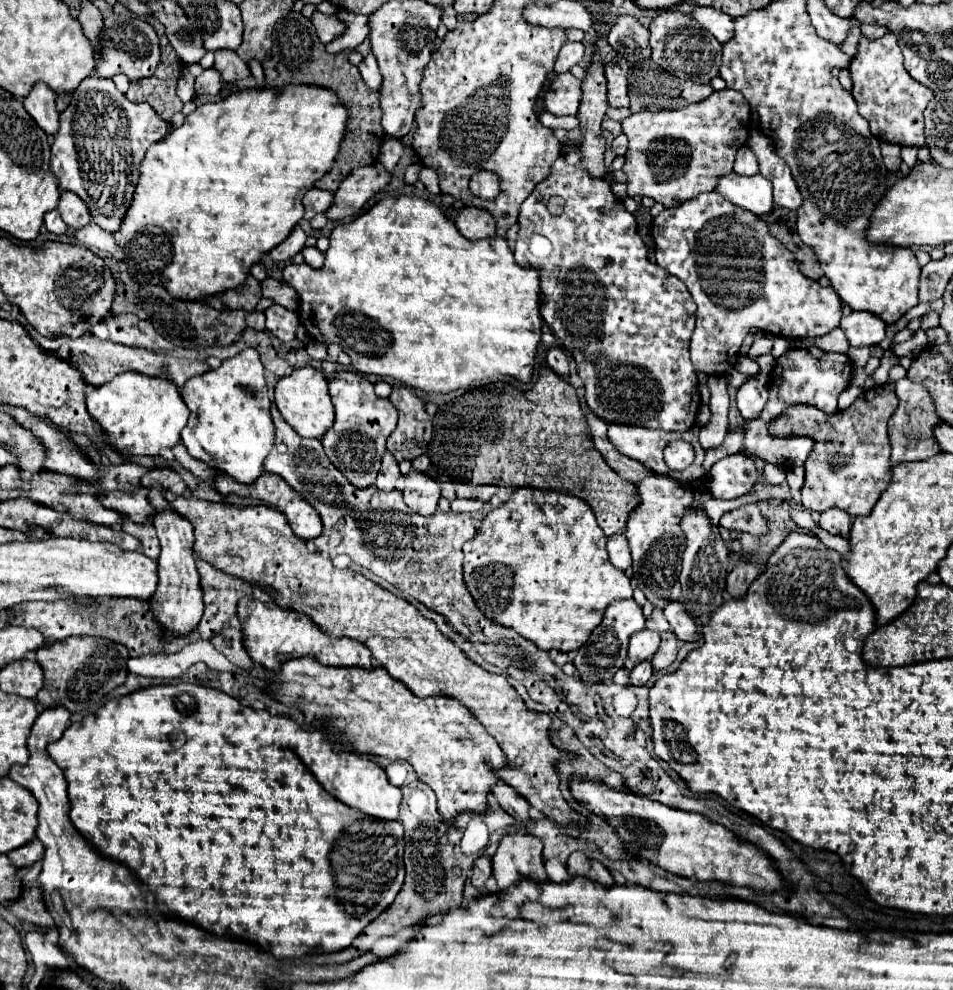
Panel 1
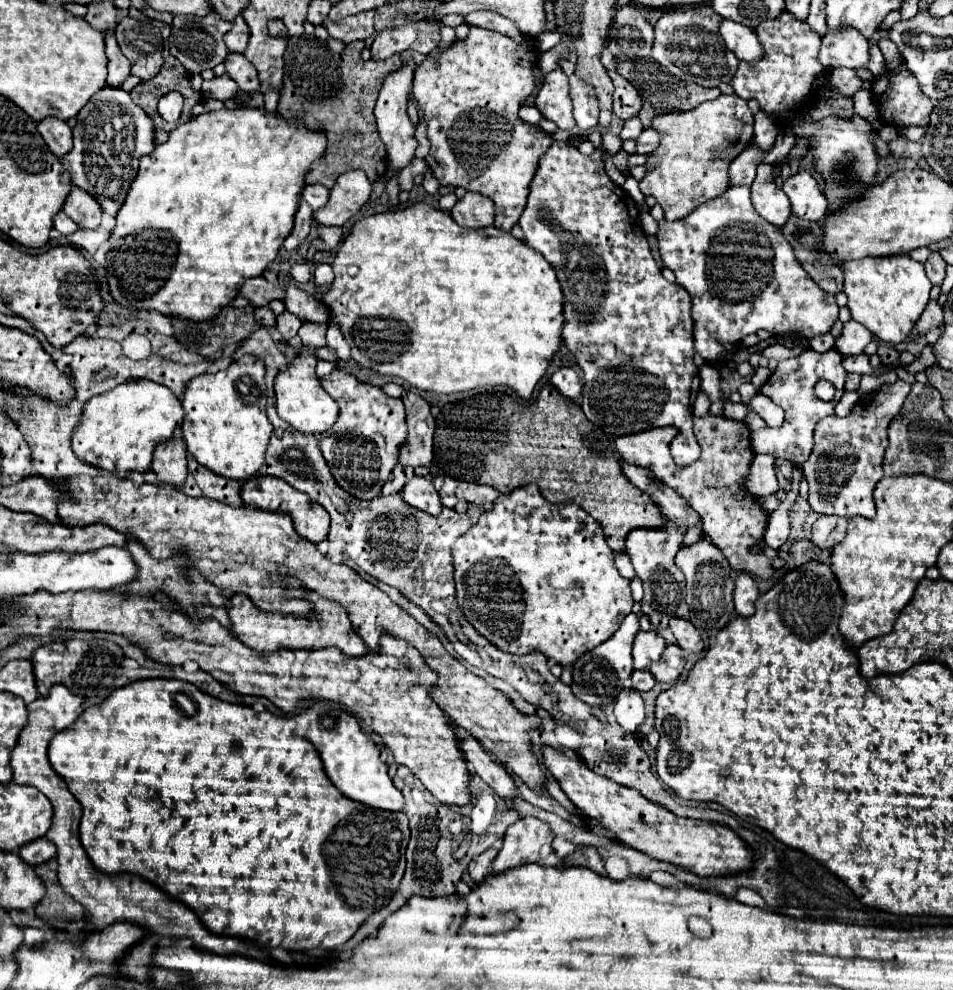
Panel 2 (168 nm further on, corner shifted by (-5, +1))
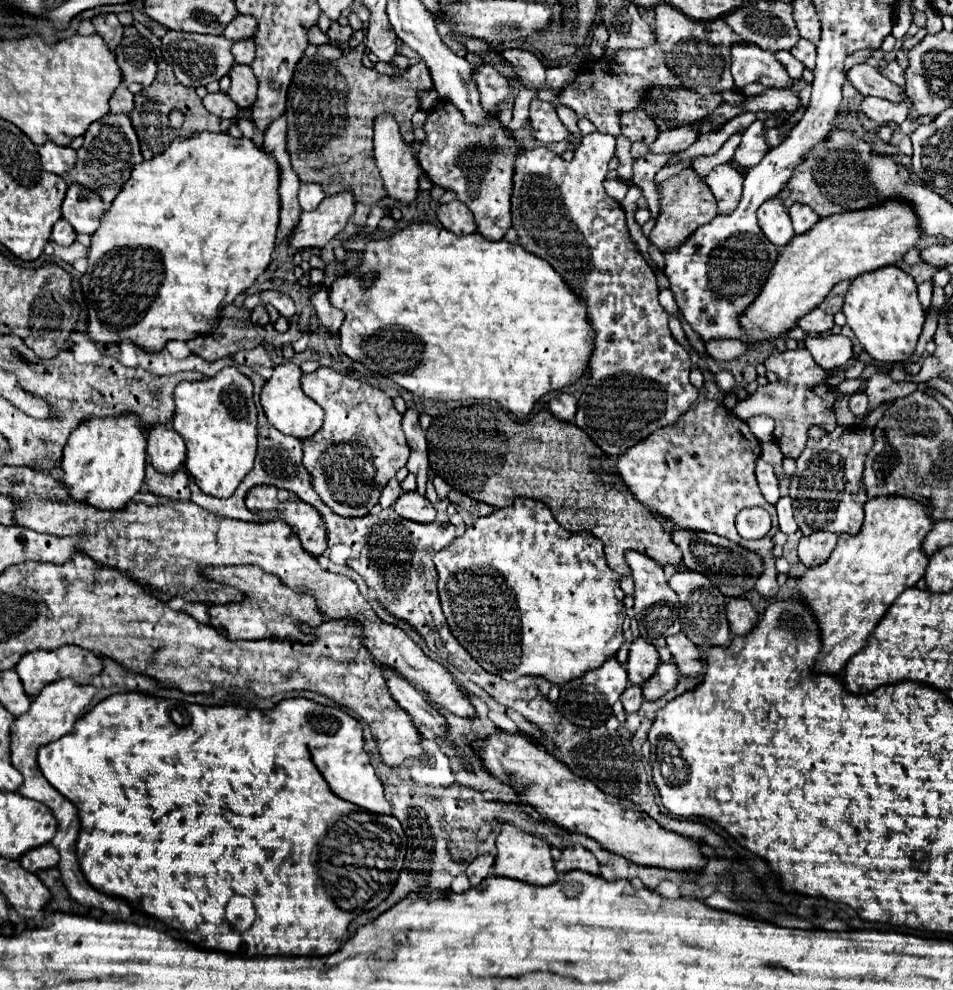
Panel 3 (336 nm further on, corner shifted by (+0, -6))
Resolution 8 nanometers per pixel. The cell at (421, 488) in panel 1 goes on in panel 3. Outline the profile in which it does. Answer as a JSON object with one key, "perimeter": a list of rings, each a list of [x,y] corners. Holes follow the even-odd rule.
{"perimeter":[[[403,492],[395,502],[395,512],[413,522],[433,522],[437,514],[433,504],[419,492]]]}

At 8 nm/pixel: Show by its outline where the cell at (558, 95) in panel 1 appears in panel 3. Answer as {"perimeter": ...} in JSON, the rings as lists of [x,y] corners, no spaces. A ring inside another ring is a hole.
{"perimeter":[[[535,98],[531,102],[531,126],[535,130],[533,136],[545,144],[559,142],[569,136],[569,130],[559,120],[555,106],[551,102],[543,102],[539,98]]]}

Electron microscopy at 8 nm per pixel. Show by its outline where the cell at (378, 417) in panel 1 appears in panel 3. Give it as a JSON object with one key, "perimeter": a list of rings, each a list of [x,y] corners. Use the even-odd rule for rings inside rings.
{"perimeter":[[[321,366],[311,374],[303,374],[301,388],[325,410],[323,428],[311,438],[303,440],[303,464],[313,478],[313,488],[319,492],[321,500],[339,516],[355,518],[369,514],[371,508],[379,502],[383,486],[395,478],[395,472],[403,468],[409,458],[409,446],[401,430],[401,414],[395,410],[391,396],[379,388],[361,380],[353,380],[347,374],[335,372],[331,368]]]}

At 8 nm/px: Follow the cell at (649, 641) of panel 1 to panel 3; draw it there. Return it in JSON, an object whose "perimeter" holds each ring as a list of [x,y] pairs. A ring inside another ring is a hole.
{"perimeter":[[[635,638],[629,648],[627,660],[627,674],[633,684],[643,684],[659,666],[659,654],[653,644],[645,642],[643,638]]]}

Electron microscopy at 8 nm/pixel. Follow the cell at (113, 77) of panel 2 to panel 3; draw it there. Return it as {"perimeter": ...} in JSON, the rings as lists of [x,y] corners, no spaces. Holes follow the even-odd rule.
{"perimeter":[[[121,84],[113,92],[113,96],[109,100],[109,106],[111,106],[111,112],[125,112],[125,114],[129,114],[129,110],[133,108],[133,94],[131,94],[131,90],[125,84]]]}

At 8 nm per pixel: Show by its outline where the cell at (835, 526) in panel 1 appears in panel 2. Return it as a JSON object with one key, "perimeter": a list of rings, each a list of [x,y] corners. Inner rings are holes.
{"perimeter":[[[822,515],[818,521],[812,525],[812,535],[810,541],[820,547],[820,549],[832,549],[836,547],[844,535],[846,535],[846,525],[848,519],[844,517],[834,517],[834,515]]]}

